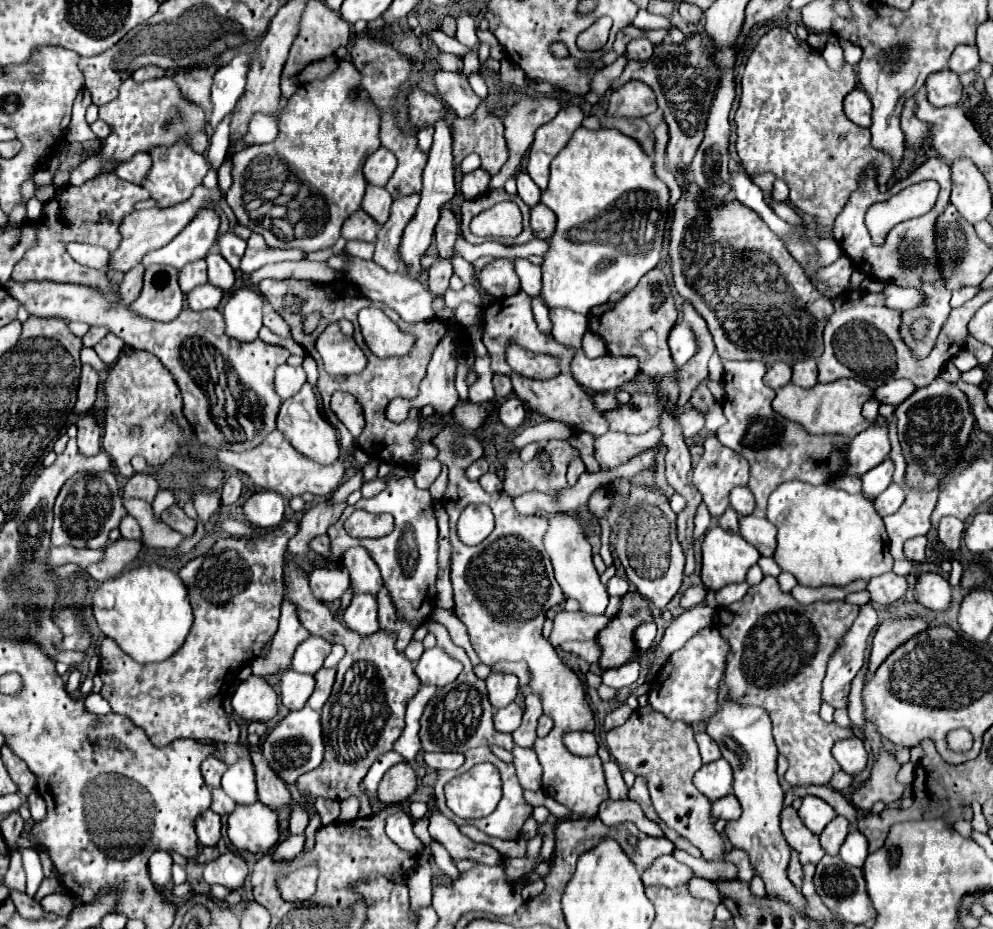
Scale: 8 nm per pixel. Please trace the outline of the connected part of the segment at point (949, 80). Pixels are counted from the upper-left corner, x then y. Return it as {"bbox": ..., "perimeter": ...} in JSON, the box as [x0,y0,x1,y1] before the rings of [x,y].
{"bbox":[926,70,962,106],"perimeter":[[[940,70],[928,76],[926,92],[932,106],[954,106],[962,98],[962,84],[952,70]]]}

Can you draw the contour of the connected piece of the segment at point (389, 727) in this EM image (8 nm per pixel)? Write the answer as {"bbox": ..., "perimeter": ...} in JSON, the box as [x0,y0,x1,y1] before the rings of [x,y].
{"bbox":[284,556,420,818],"perimeter":[[[288,556],[284,560],[284,584],[288,588],[288,600],[296,604],[296,614],[300,616],[304,628],[312,636],[322,636],[324,640],[342,644],[346,648],[346,656],[338,664],[334,692],[326,700],[320,718],[324,760],[316,770],[300,776],[296,788],[304,796],[308,812],[314,812],[314,800],[320,796],[336,802],[356,796],[360,800],[360,816],[366,818],[372,814],[372,808],[368,794],[360,788],[360,782],[374,760],[380,754],[392,750],[394,742],[400,738],[404,730],[406,706],[418,692],[420,680],[414,674],[412,662],[406,660],[402,652],[396,652],[392,634],[382,630],[364,638],[352,634],[322,602],[312,596],[308,574],[294,560],[288,560]]]}

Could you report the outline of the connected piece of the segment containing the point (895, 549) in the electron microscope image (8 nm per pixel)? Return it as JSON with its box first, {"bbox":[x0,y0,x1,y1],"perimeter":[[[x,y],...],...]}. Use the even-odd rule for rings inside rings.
{"bbox":[884,490,938,560],"perimeter":[[[908,490],[906,500],[898,508],[898,512],[884,518],[888,536],[890,536],[890,552],[892,552],[894,560],[908,560],[902,554],[902,544],[908,538],[914,538],[918,534],[928,534],[930,514],[936,506],[936,500],[938,500],[938,490],[934,490],[934,492]]]}

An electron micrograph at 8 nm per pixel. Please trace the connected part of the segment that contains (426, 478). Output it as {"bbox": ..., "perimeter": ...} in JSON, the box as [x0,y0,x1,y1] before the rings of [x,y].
{"bbox":[414,460,442,488],"perimeter":[[[422,460],[414,472],[416,486],[418,488],[430,488],[430,484],[438,478],[440,470],[442,470],[442,464],[438,460]]]}

